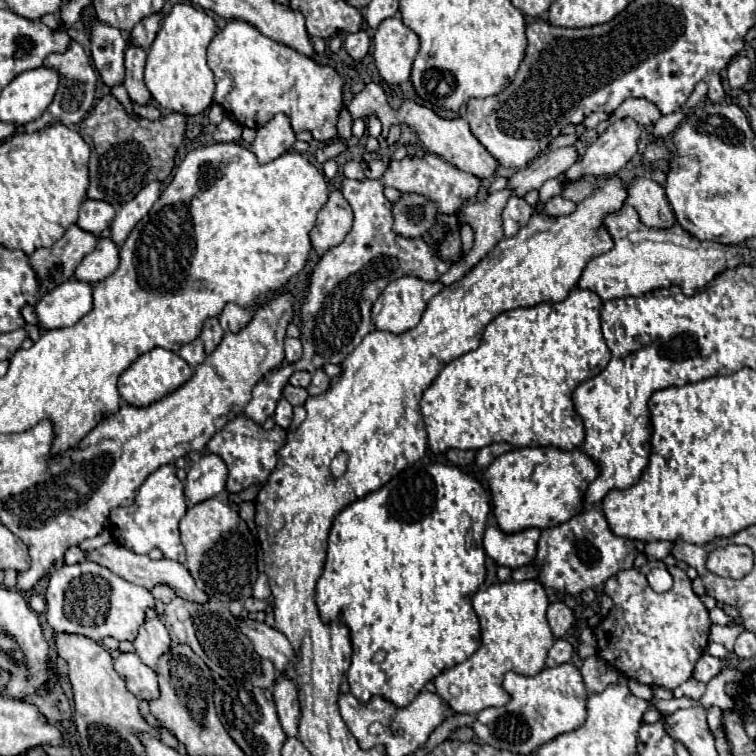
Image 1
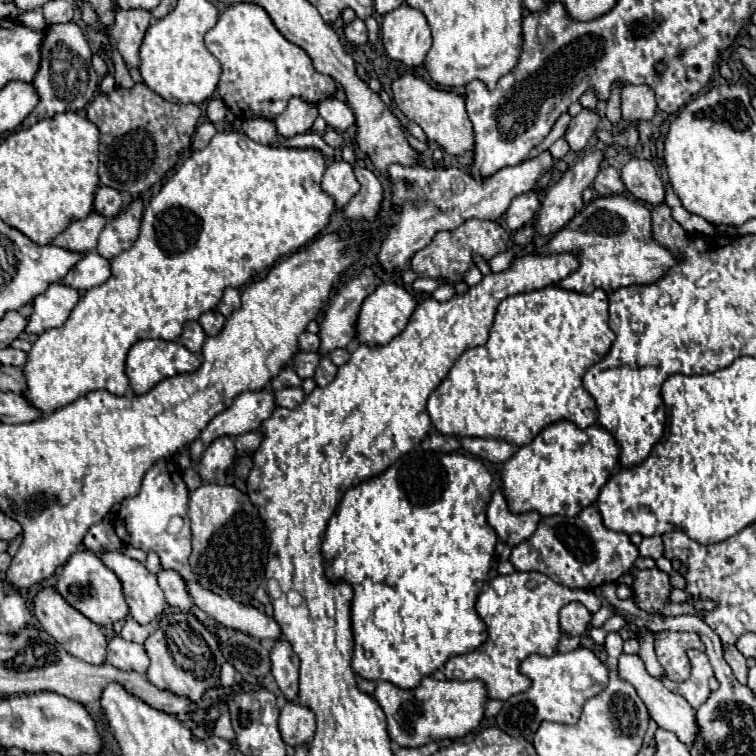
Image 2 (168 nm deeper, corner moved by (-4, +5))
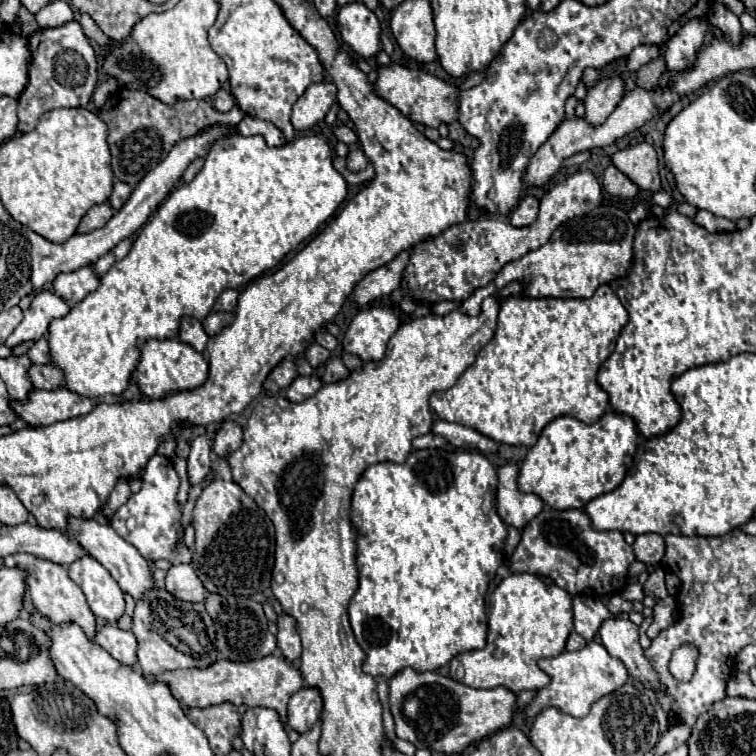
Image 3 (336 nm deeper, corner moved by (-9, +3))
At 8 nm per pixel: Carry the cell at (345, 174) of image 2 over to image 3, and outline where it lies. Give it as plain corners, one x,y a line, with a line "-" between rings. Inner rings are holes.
353,147
349,151
349,155
347,155
347,167
351,171
357,171
357,169
365,169
367,167
367,157
365,157
365,153
363,153
361,147

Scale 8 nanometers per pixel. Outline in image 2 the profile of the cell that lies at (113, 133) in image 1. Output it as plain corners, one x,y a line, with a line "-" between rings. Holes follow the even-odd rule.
136,83
132,89
114,87
110,93
98,93
86,107
86,115
100,129
100,183
138,197
162,181
166,171
176,165
182,147
190,147
202,111
198,105
160,99
144,83

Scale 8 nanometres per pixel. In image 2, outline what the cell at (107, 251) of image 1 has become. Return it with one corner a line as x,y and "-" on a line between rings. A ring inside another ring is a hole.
88,251
82,255
82,259
68,271
68,275
62,279
64,285
78,289
80,293
104,283
112,273
110,261
104,259
98,251

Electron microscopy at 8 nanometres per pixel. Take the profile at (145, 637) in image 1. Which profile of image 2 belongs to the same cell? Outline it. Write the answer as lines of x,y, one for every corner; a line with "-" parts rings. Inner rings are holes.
118,551
100,553
100,559
122,581
124,597
130,605
130,615
134,621
138,621
140,625
148,625
164,611
166,601
162,589
158,587
156,575
150,573
142,563

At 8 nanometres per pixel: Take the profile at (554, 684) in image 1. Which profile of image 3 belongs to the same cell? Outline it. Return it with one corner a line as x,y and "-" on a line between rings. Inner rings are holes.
589,641
583,649
573,653
563,651
557,657
539,659
539,667
551,677
551,683
545,689
539,689
537,697
525,707
525,715
529,719
535,719
539,715
539,709
545,709
545,707
559,707
567,715
583,717
599,697
613,693
629,679
629,673
623,661
617,661
615,657
611,657
607,649
597,641

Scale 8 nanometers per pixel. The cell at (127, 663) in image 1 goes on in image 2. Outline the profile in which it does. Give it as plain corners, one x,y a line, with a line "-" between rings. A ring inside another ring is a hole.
112,637
108,641
108,663
120,671
136,671
140,675
148,671
148,655
144,645
124,641
122,637

